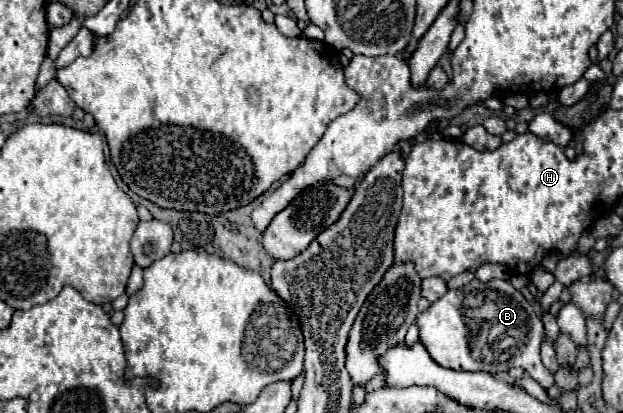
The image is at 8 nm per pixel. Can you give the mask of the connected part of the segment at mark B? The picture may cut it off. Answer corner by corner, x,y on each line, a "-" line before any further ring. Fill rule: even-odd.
473,279
469,285
447,291
441,299
431,303
427,311
423,311
417,317
419,327
419,341
425,345
429,355
435,363
447,369
459,369
459,371
485,371
485,373
501,373
509,371
511,367
523,367
543,389
551,389
555,383
555,375
547,371
539,357
539,347
543,343
543,323
537,317
533,305
509,283
501,279
493,279
487,283
481,283

